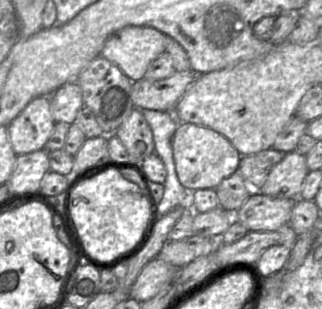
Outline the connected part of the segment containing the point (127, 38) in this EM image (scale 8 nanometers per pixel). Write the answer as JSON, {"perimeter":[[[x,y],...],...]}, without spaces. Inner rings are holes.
{"perimeter":[[[126,26],[111,35],[101,56],[118,66],[132,81],[145,77],[149,65],[166,51],[166,35],[148,26]]]}

